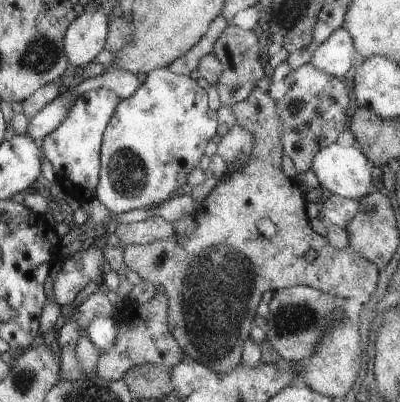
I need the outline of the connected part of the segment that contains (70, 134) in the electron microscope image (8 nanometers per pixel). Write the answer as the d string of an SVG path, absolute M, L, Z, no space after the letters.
M98 88L89 91L72 103L58 127L42 138L44 155L53 167L56 182L62 186L67 196L79 204L95 197L97 181L100 179L101 141L105 128L121 100L109 89Z

